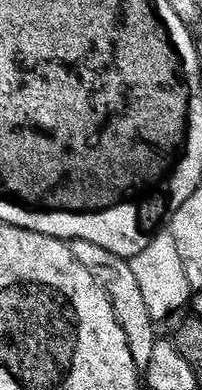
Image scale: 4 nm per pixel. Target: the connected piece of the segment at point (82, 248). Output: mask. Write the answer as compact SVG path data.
M74 239L71 240L70 246L74 257L78 257L82 265L86 265L89 273L100 283L100 288L107 293L114 309L114 317L118 317L118 325L122 325L126 333L126 345L130 345L130 357L134 357L137 367L147 369L158 338L156 332L158 323L150 317L150 312L146 309L146 301L142 298L142 289L138 286L138 280L134 278L131 262L110 253L110 249L102 249L102 245L93 245L91 241Z

